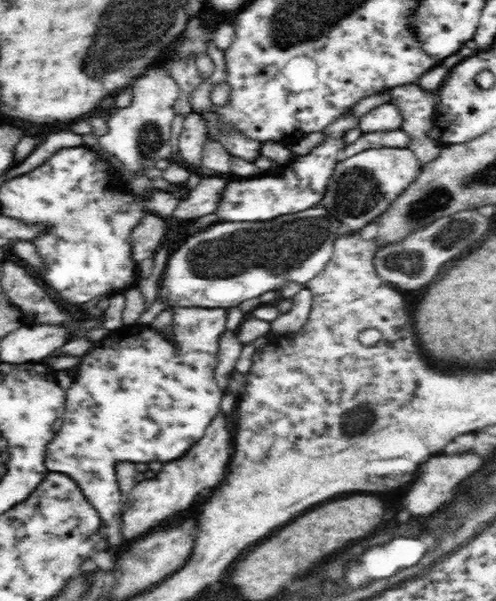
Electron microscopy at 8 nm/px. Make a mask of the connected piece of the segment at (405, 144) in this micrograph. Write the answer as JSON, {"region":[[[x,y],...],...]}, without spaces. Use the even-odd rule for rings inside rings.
{"region":[[[401,125],[381,131],[365,131],[353,143],[339,147],[338,159],[345,159],[369,147],[409,148],[413,142],[414,136]]]}

